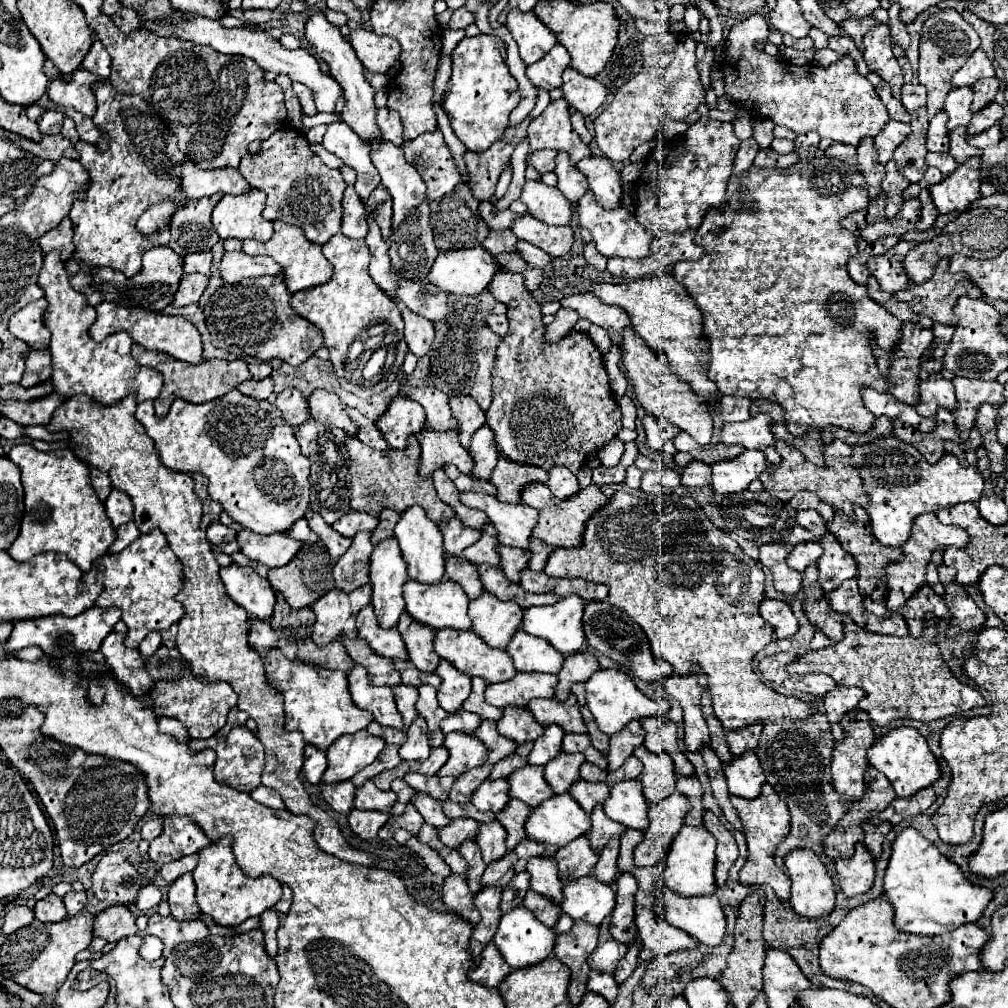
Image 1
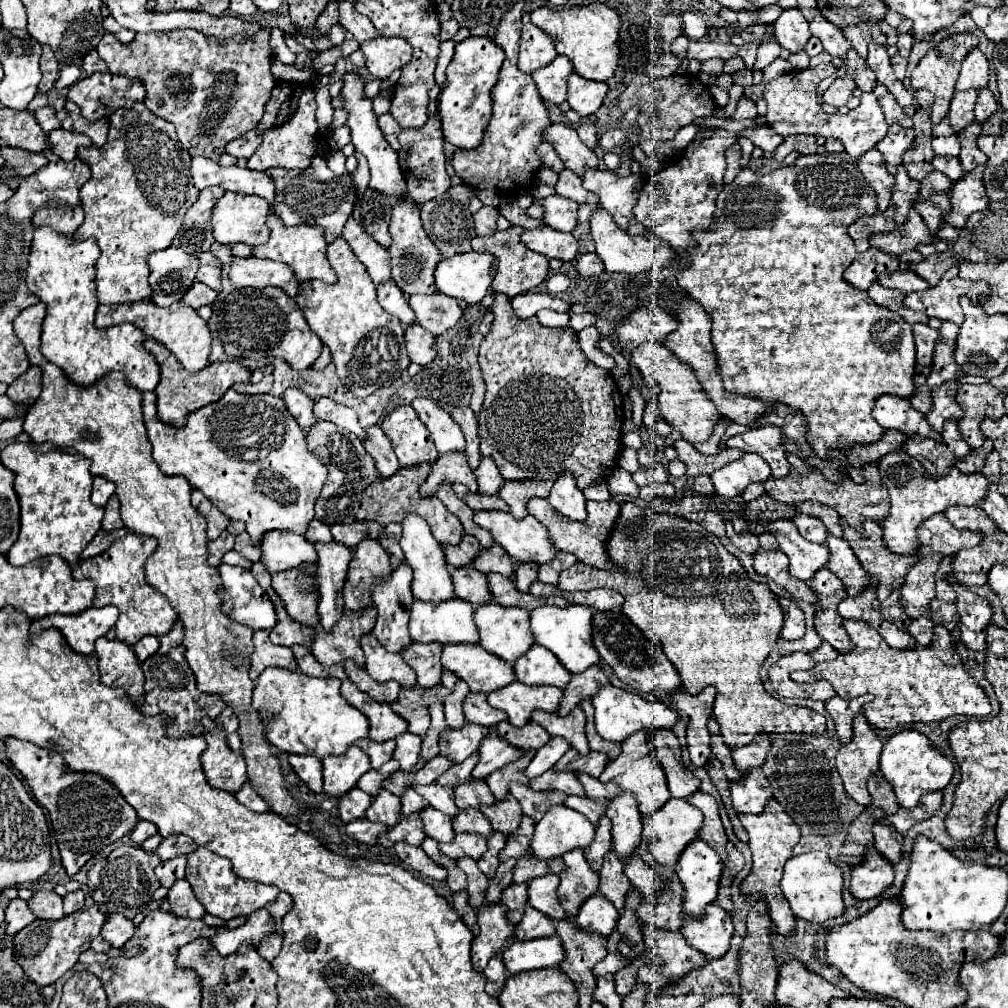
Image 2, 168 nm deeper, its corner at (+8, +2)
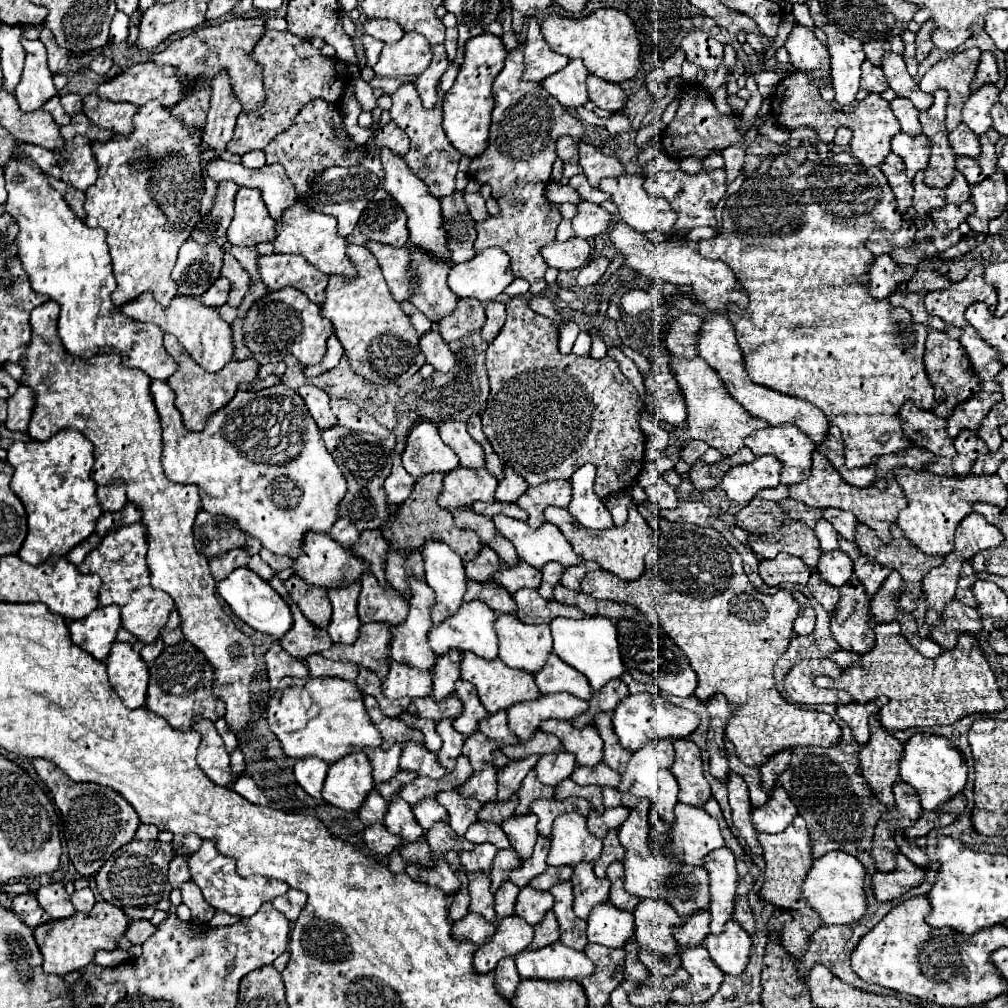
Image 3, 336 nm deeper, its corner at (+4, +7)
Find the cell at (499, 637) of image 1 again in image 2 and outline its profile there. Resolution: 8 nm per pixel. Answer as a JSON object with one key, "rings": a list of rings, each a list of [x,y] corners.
{"rings":[[[492,601],[476,607],[474,623],[480,633],[480,647],[514,663],[534,643],[528,613],[522,607],[502,607]]]}

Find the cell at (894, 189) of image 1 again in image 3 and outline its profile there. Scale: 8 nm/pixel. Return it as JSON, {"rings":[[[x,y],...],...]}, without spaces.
{"rings":[[[918,172],[918,176],[914,178],[912,206],[916,208],[916,224],[918,224],[918,228],[922,228],[926,216],[930,216],[930,212],[934,208],[944,208],[946,206],[946,194],[944,194],[944,190],[926,186],[924,184],[924,174]]]}

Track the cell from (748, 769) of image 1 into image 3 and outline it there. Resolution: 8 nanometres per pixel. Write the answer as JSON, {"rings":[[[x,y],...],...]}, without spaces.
{"rings":[[[780,786],[774,788],[774,796],[770,796],[766,806],[752,808],[754,828],[758,832],[768,832],[768,834],[786,830],[796,816],[798,816],[798,810],[794,802],[788,798],[788,794]]]}

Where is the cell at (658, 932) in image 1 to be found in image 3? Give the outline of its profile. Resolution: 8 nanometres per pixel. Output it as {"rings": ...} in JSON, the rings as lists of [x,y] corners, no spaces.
{"rings":[[[704,946],[680,948],[682,968],[688,970],[690,982],[672,990],[676,1004],[700,1004],[708,1002],[724,982],[724,972],[710,960]]]}

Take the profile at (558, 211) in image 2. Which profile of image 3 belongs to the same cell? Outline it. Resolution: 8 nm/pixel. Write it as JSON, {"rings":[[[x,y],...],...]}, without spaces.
{"rings":[[[580,202],[578,214],[572,220],[576,236],[586,240],[592,240],[600,234],[610,232],[612,224],[614,224],[612,214],[608,214],[606,210],[602,210],[598,204],[592,204],[592,202]]]}

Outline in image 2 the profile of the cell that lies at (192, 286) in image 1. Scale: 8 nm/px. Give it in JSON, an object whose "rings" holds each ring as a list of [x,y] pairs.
{"rings":[[[192,283],[192,287],[186,291],[186,295],[182,297],[182,301],[186,303],[186,305],[190,305],[190,307],[194,307],[194,309],[198,309],[198,307],[202,307],[202,305],[210,305],[214,299],[216,299],[216,291],[214,289],[210,289],[208,285],[204,285],[204,283]]]}

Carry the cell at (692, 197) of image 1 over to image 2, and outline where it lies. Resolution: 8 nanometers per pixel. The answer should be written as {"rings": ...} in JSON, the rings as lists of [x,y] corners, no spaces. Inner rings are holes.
{"rings":[[[698,129],[696,139],[684,149],[682,157],[668,163],[662,171],[644,179],[642,195],[634,207],[634,217],[654,237],[666,241],[674,253],[682,253],[692,245],[694,229],[708,229],[714,219],[716,197],[722,189],[722,177],[726,169],[724,151],[736,143],[736,135],[726,129]],[[710,135],[710,137],[702,137]],[[702,137],[702,139],[698,139]]]}

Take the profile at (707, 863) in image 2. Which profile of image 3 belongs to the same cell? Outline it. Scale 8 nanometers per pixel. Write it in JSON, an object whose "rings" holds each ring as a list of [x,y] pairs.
{"rings":[[[720,848],[706,858],[704,868],[710,874],[710,930],[712,934],[722,934],[724,924],[734,916],[734,898],[738,886],[738,872],[736,872],[736,856],[730,848]]]}

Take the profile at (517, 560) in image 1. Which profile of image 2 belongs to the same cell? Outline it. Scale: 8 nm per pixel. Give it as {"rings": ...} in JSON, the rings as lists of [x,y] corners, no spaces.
{"rings":[[[518,561],[516,563],[516,569],[514,569],[514,585],[518,591],[528,591],[530,583],[536,579],[536,571],[538,571],[538,565],[528,561],[528,563],[522,563]]]}

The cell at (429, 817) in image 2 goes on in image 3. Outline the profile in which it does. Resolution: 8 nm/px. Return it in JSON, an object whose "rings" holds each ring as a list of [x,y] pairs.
{"rings":[[[448,822],[434,824],[434,828],[430,828],[426,832],[426,840],[428,840],[430,850],[432,850],[432,862],[438,862],[440,856],[444,856],[450,850],[454,850],[454,852],[474,850],[474,844],[468,842],[466,838],[458,838]]]}

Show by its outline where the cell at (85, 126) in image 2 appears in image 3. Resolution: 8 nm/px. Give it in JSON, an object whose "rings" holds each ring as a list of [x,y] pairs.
{"rings":[[[90,94],[84,98],[84,112],[100,128],[112,128],[114,134],[130,134],[134,132],[132,116],[138,112],[138,106],[126,102],[110,102]]]}

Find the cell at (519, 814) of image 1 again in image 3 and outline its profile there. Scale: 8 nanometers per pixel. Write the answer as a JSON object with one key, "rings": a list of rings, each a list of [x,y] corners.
{"rings":[[[540,836],[538,842],[536,842],[532,858],[528,862],[522,862],[522,866],[518,870],[510,872],[510,882],[514,882],[518,888],[524,888],[534,876],[538,876],[540,872],[544,872],[546,870],[548,850],[550,850],[550,840],[546,840],[546,838]]]}

